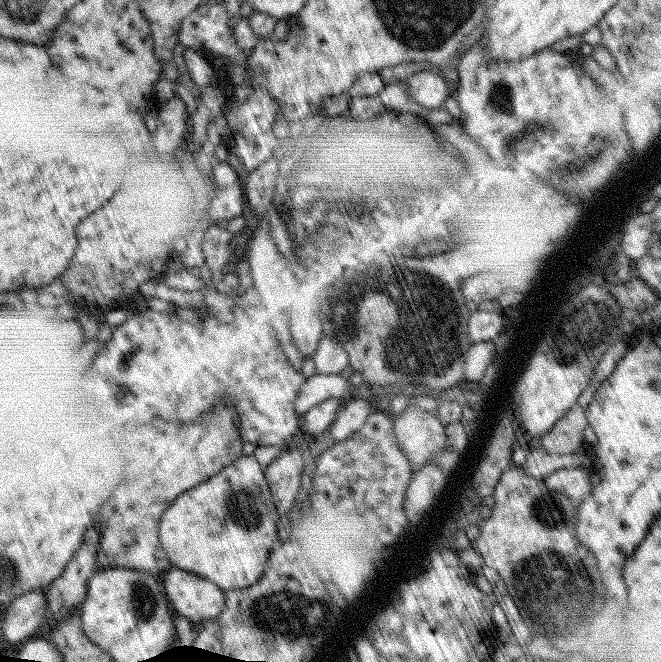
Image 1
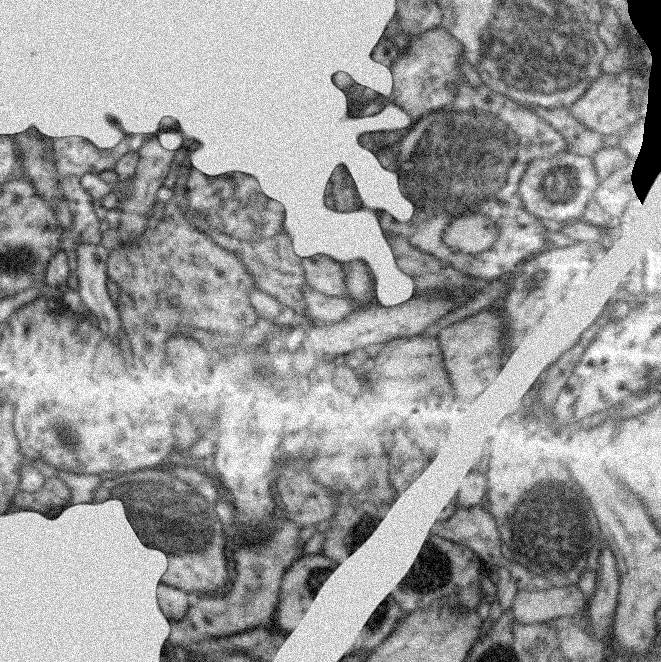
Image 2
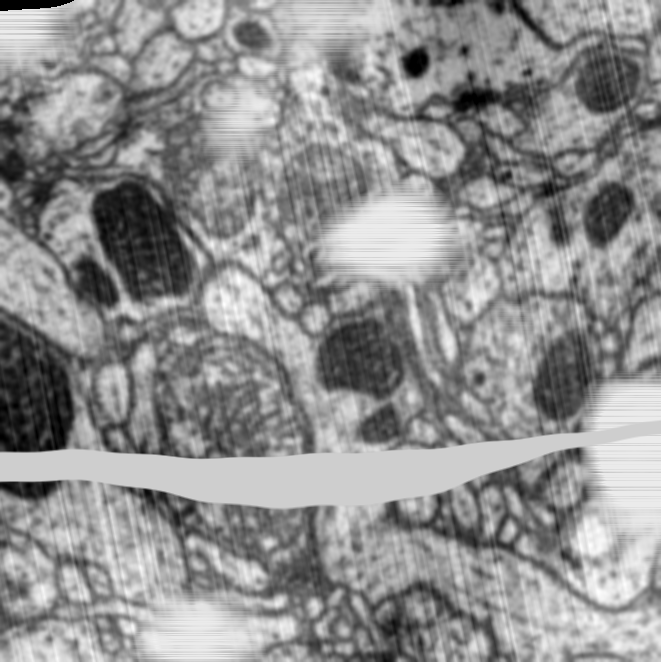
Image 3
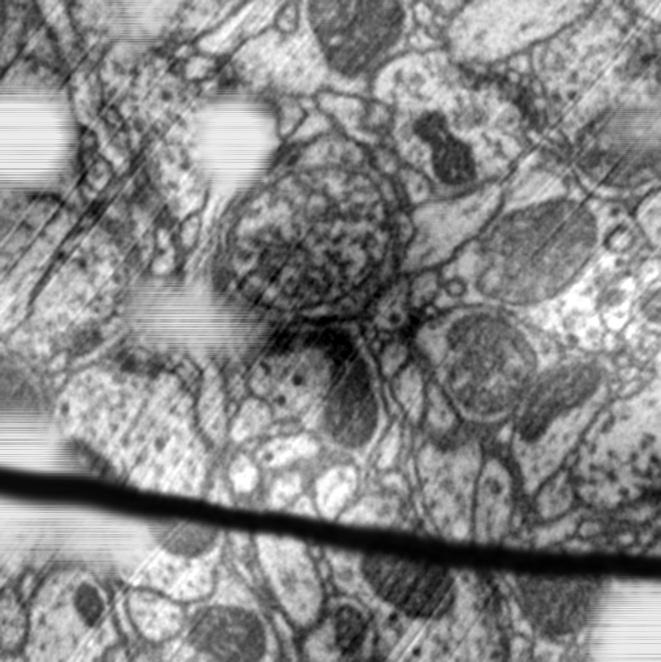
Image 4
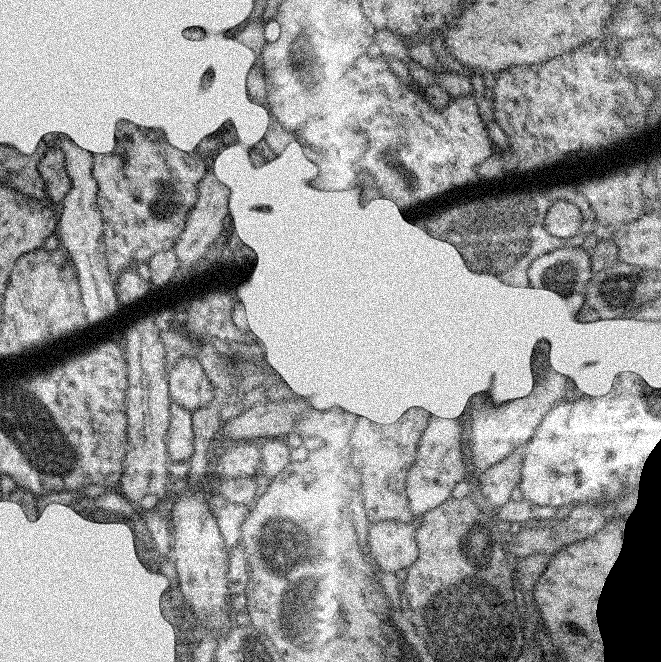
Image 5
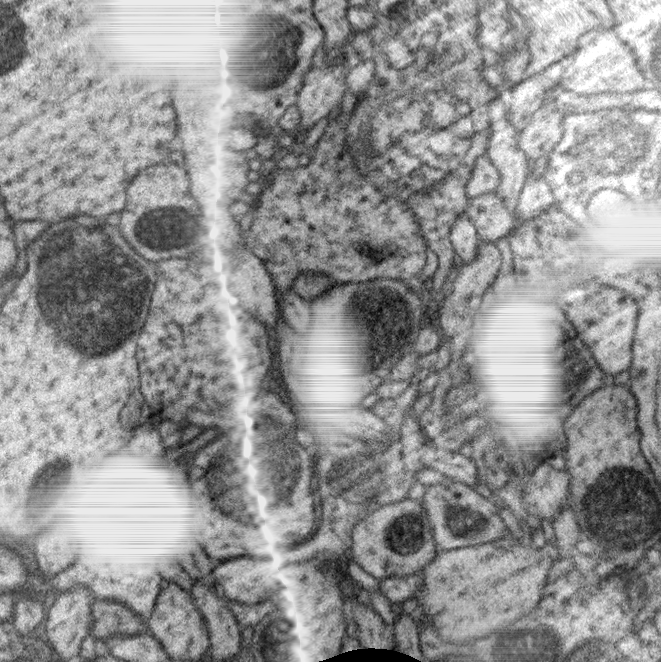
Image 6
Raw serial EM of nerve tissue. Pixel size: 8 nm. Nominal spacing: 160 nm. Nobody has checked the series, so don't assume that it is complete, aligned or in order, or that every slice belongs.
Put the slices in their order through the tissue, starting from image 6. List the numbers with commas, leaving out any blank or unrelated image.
6, 2, 5, 4, 1, 3

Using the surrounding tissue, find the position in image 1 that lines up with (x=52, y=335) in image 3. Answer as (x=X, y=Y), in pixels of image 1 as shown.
(x=454, y=41)

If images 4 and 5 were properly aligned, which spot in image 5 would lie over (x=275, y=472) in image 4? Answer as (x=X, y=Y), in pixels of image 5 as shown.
(x=207, y=450)

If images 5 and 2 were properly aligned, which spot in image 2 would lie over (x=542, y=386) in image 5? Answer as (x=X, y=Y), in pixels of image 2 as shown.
(x=545, y=298)

